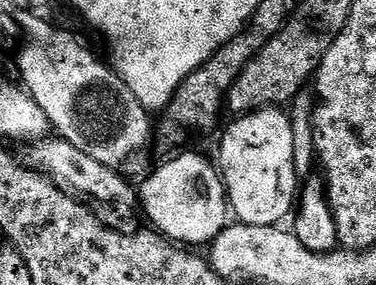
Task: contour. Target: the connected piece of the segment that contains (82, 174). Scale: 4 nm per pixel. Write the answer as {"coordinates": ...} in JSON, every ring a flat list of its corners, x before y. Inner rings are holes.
{"coordinates":[[46,138,36,141,27,157,28,163,37,171,45,173,50,180,57,181,60,187,90,201,98,200,101,204,114,204,117,208,137,208,138,193,128,184,121,172,116,168,109,168,102,162,89,158,82,151,77,150,71,142,62,138],[55,139,55,140,53,140],[93,199,93,200,92,200]]}

